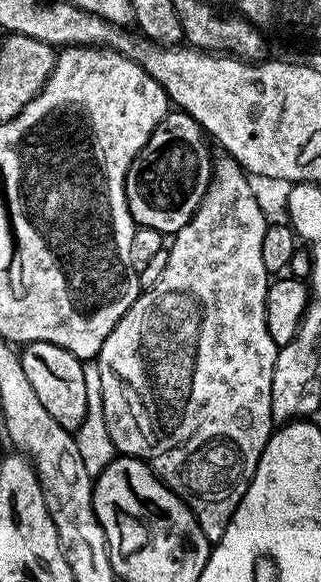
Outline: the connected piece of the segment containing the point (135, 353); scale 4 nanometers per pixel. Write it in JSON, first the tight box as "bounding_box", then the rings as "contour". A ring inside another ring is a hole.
{"bounding_box":[97,154,280,542],"contour":[[[226,154],[220,155],[213,164],[213,179],[211,185],[207,187],[207,192],[203,195],[203,201],[199,209],[193,214],[193,218],[189,218],[189,222],[185,226],[181,226],[179,232],[174,233],[172,242],[170,241],[167,248],[167,261],[165,262],[165,271],[161,273],[161,278],[157,278],[157,282],[151,288],[144,288],[140,291],[139,296],[133,302],[133,306],[129,306],[129,310],[125,310],[125,314],[121,318],[121,322],[117,322],[117,326],[113,326],[113,330],[109,334],[109,338],[105,338],[105,346],[101,346],[97,363],[99,365],[99,373],[101,374],[101,398],[103,399],[103,409],[105,410],[105,426],[109,426],[109,438],[113,438],[116,453],[132,456],[138,460],[147,461],[147,465],[155,475],[160,477],[167,487],[173,489],[180,498],[182,498],[189,507],[191,513],[197,518],[197,522],[201,526],[201,534],[205,534],[205,538],[212,542],[217,542],[221,538],[221,534],[225,534],[225,526],[229,526],[231,515],[237,510],[237,506],[241,502],[241,498],[245,498],[245,490],[249,490],[251,480],[255,476],[257,470],[257,462],[261,458],[261,454],[265,450],[268,440],[273,435],[273,421],[271,419],[271,387],[273,386],[273,366],[277,362],[277,354],[280,345],[273,342],[273,338],[269,338],[269,326],[265,322],[265,298],[267,297],[267,286],[269,283],[269,274],[265,270],[265,262],[261,262],[261,241],[265,239],[265,230],[267,229],[268,217],[263,217],[263,208],[259,205],[259,200],[255,197],[255,192],[251,189],[252,181],[249,179],[248,173],[237,161]]]}

